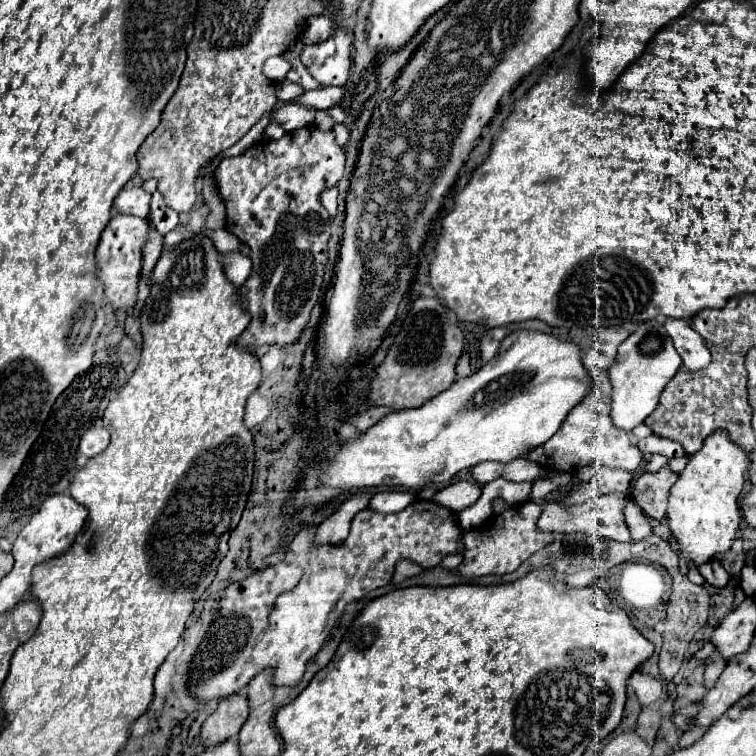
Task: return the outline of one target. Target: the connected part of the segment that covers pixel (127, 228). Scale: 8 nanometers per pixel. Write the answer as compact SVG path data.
M113 215L109 225L105 227L101 241L97 245L97 277L101 277L105 289L105 303L109 303L115 311L133 307L137 299L137 283L141 271L141 247L147 241L147 219L129 217L129 215Z

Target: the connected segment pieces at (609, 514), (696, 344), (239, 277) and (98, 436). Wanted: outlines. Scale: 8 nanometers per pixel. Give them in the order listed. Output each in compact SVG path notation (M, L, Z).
M627 494L601 495L589 503L575 505L575 507L563 507L559 503L549 503L549 515L541 515L539 523L541 531L553 531L553 533L583 533L593 539L613 539L613 541L631 541L629 529L623 523L623 505L627 503Z
M667 319L665 321L665 331L673 339L675 349L683 357L683 365L687 369L697 371L697 369L703 369L705 363L711 361L711 353L709 353L705 341L701 339L701 335L697 331L693 331L689 327L687 321Z
M225 253L221 257L223 261L223 271L225 271L225 277L235 285L235 287L241 287L247 277L251 275L251 259L243 253Z
M91 427L89 431L85 431L85 435L81 437L79 443L79 451L85 457L95 457L101 451L105 451L109 445L109 431L105 427Z

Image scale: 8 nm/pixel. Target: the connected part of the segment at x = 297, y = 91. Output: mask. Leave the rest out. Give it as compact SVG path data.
M287 79L279 81L276 85L277 99L279 99L279 101L285 101L285 103L295 101L295 99L297 99L297 97L301 97L303 93L305 93L305 89L303 89L303 87L291 81L287 81Z

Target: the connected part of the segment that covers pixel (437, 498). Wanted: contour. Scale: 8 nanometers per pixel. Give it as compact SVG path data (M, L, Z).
M457 481L457 483L451 483L451 485L443 487L443 489L439 489L433 495L433 501L437 505L449 507L449 511L457 513L457 511L473 505L481 497L481 491L483 491L483 487L479 483Z

